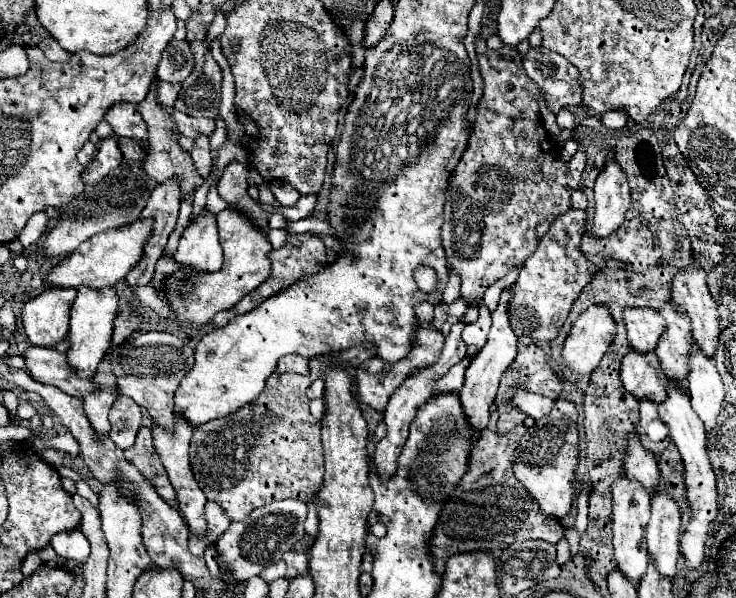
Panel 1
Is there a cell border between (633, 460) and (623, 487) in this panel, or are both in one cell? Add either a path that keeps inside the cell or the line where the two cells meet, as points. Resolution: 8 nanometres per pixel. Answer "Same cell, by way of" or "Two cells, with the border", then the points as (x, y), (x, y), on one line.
Two cells, with the border (623, 471), (626, 471), (626, 474), (632, 478), (639, 480), (644, 488), (651, 491)

